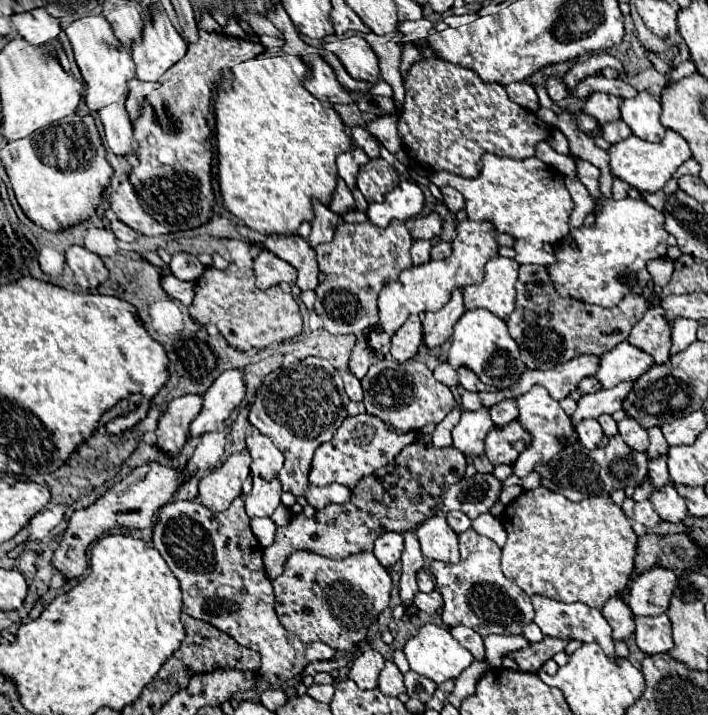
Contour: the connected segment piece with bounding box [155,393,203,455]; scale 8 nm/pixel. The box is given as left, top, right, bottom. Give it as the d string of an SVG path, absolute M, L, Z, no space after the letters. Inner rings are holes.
M181 395L173 399L167 411L161 415L157 425L157 445L169 453L177 455L189 437L191 421L203 409L203 395Z

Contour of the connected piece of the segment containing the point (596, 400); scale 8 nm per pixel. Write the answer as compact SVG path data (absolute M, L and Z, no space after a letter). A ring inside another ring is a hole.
M625 381L613 389L603 389L603 391L597 391L593 395L583 395L581 401L577 403L579 407L571 419L577 423L583 417L595 417L597 419L601 413L613 415L615 411L619 411L623 407L623 401L633 391L633 387L635 387L635 381Z

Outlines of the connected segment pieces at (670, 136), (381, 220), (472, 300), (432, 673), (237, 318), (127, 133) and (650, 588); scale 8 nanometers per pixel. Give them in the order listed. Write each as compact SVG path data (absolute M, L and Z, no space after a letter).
M667 129L665 139L659 143L649 143L649 141L643 141L635 135L631 135L619 143L611 145L611 149L607 153L611 157L613 177L619 177L625 183L629 183L633 189L643 189L643 191L663 189L663 185L673 177L677 167L681 163L685 163L687 159L691 159L689 143L677 131L671 131L671 129Z
M399 181L387 195L381 205L371 203L367 209L367 217L371 223L379 227L387 227L391 219L407 221L417 217L423 211L423 191L417 183Z
M495 257L485 265L485 279L479 285L463 289L467 309L489 309L501 319L507 319L515 309L515 283L519 263L507 257Z
M427 623L423 625L417 635L413 635L407 645L405 645L405 657L409 661L409 667L419 673L419 675L425 675L429 679L433 679L435 683L443 683L447 679L457 679L471 663L473 663L473 655L463 649L449 633L447 627L439 627L439 625L433 625L433 623Z
M231 263L225 271L215 267L207 267L205 273L197 279L195 301L189 307L189 315L197 323L215 323L221 335L227 339L229 345L249 351L249 349L263 349L277 341L293 339L301 333L301 313L299 305L285 293L279 285L269 289L259 289L255 285L255 271L251 267L237 267Z
M111 103L99 111L99 119L105 129L105 139L109 149L115 155L129 155L137 151L137 143L133 139L133 125L127 115L125 103Z
M653 565L649 571L637 575L631 583L629 607L633 615L655 617L669 609L671 595L675 591L675 571L663 565Z

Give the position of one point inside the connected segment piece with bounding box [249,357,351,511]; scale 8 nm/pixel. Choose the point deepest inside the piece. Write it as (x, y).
(300, 407)

